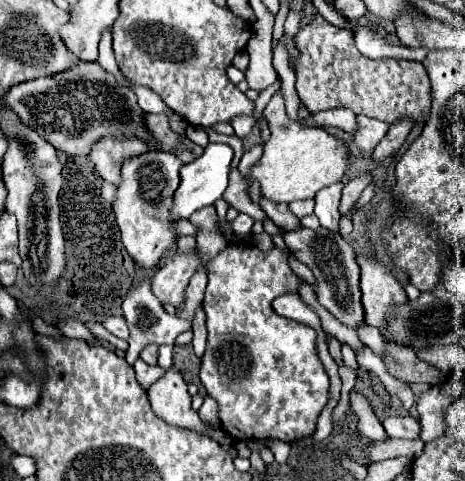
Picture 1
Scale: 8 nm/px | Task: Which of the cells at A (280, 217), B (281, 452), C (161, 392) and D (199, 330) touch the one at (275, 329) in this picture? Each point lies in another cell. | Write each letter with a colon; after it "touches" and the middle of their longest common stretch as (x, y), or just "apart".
A: apart
B: touches (281, 440)
C: touches (228, 433)
D: touches (206, 329)

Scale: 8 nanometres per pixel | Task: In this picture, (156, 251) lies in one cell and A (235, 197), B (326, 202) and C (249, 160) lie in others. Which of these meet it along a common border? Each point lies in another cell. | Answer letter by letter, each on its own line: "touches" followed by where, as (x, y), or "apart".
A: apart
B: apart
C: apart

